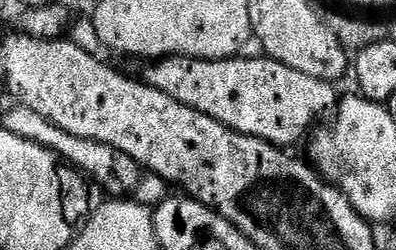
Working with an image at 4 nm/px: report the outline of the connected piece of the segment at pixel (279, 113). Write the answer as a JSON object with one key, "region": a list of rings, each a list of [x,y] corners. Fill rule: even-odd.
{"region":[[[264,55],[245,56],[224,61],[163,57],[154,60],[143,77],[151,88],[171,95],[171,99],[179,99],[183,107],[191,107],[228,129],[278,147],[297,145],[301,140],[302,144],[314,126],[336,110],[339,93],[333,90],[336,89],[334,82],[303,75],[303,71],[295,71],[295,67],[287,67]]]}

